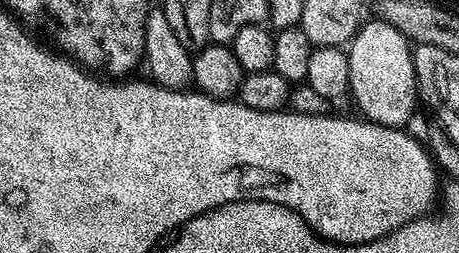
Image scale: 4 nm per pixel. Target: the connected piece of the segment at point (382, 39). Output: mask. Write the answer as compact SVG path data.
M380 19L366 20L353 36L347 46L349 62L351 63L351 79L349 80L349 93L355 104L361 108L360 116L366 121L374 121L376 125L386 125L391 129L400 129L408 126L409 120L415 116L416 105L419 105L419 90L417 76L413 66L411 42L391 23Z

